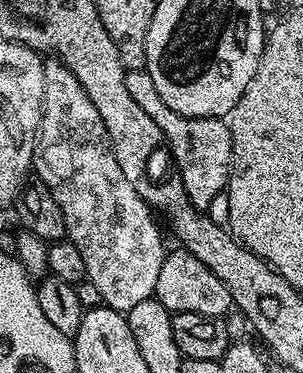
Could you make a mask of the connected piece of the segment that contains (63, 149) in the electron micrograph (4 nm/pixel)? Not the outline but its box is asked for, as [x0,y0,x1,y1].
[33,61,168,312]

